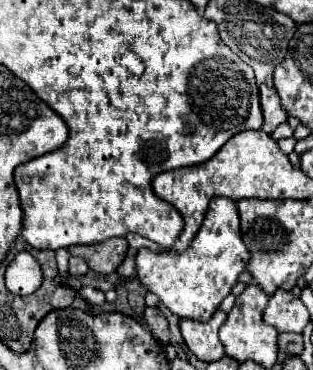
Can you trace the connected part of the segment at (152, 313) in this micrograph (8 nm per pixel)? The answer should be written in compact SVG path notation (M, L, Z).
M145 308L145 320L147 324L151 326L153 330L153 336L159 338L161 344L167 344L169 342L169 336L167 336L167 320L163 318L163 314L159 312L159 308Z

